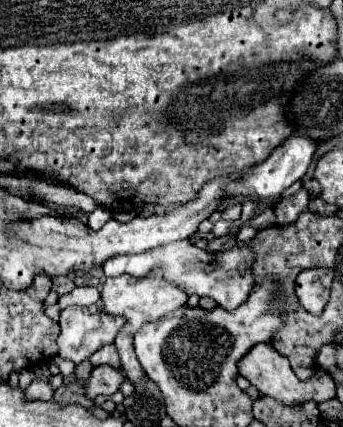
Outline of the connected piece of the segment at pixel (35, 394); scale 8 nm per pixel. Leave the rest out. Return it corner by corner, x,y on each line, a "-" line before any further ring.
45,370
45,378
37,376
37,378
23,390
25,400
43,400
43,402
51,400
51,398
53,398
53,390
51,390
51,386
47,384
47,378
49,378
49,372
47,372
47,370

